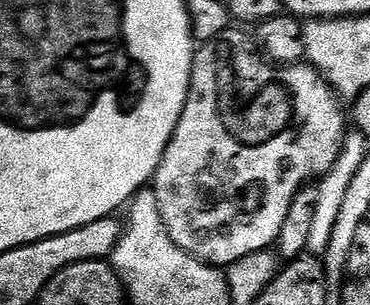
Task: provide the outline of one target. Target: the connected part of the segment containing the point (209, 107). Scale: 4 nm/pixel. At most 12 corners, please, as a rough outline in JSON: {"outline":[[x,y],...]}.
{"outline":[[191,59],[153,189],[228,268],[276,245],[349,126],[310,64]]}

